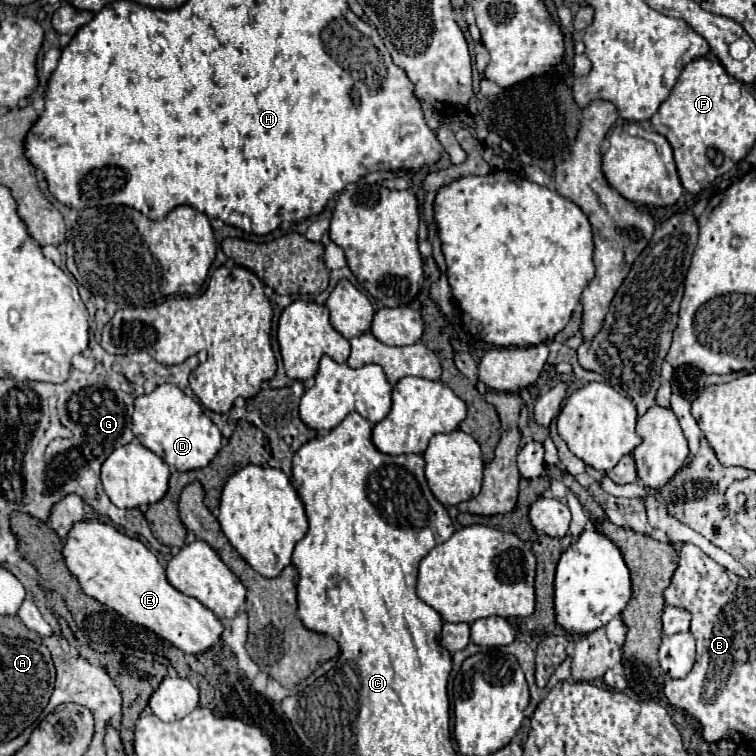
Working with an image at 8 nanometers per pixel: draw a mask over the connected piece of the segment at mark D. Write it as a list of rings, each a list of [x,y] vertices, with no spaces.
[[[161,384],[151,394],[141,394],[135,398],[133,412],[133,434],[135,438],[155,452],[171,470],[187,472],[209,466],[221,448],[221,432],[203,412],[199,402],[185,396],[175,384]]]

